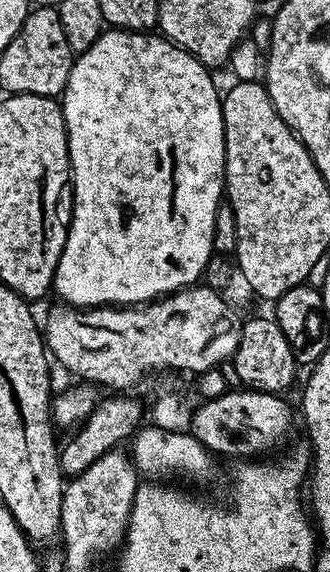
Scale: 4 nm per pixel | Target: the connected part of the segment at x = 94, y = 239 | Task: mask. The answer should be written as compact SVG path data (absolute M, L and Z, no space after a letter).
M106 29L99 36L99 40L95 40L95 44L91 44L91 48L87 48L82 54L76 55L73 60L73 67L69 73L69 79L65 85L65 92L60 99L59 105L63 116L65 117L65 131L69 137L69 169L71 171L71 194L73 190L73 219L68 219L67 233L65 236L65 247L59 256L59 264L57 271L53 277L52 289L57 290L57 294L62 303L75 306L78 308L92 308L95 306L139 306L146 302L154 301L158 298L164 298L166 294L171 294L175 290L184 290L185 287L191 286L202 281L202 274L213 253L213 229L215 228L215 212L218 206L223 202L223 187L225 184L225 125L223 124L223 112L221 104L222 95L217 94L217 86L213 83L210 67L204 66L195 55L189 54L181 46L176 46L174 42L170 42L164 36L158 36L153 32L134 32L131 30L114 30Z

